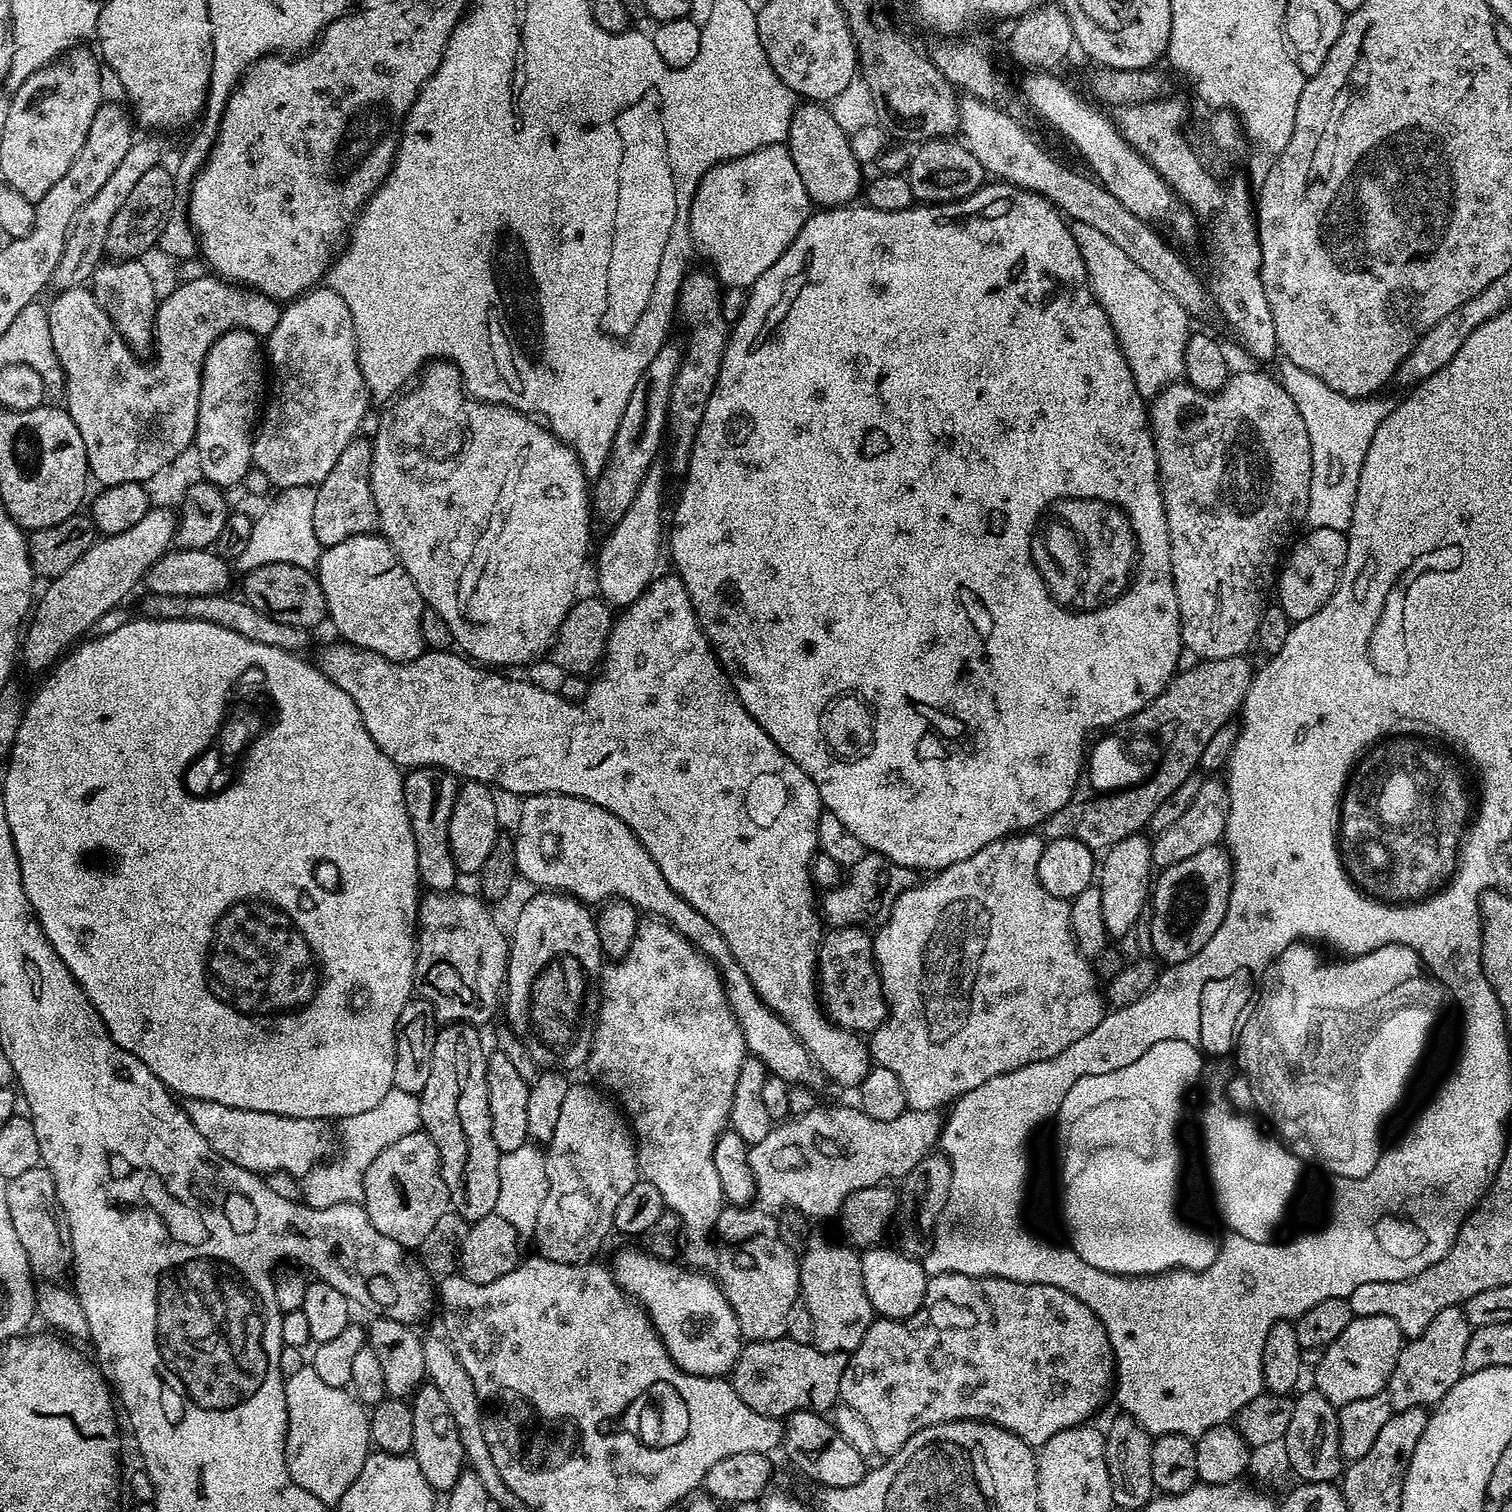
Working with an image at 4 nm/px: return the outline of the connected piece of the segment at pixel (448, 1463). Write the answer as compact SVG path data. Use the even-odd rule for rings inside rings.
M427 1382L416 1389L410 1403L414 1414L414 1442L410 1455L418 1462L418 1470L422 1470L433 1492L447 1493L466 1464L462 1438L458 1434L458 1426L454 1426L454 1414L450 1414L450 1406L446 1406L446 1398L442 1398L438 1386Z

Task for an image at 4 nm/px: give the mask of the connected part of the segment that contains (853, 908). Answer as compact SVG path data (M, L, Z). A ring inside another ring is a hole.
M868 852L853 866L847 869L846 875L841 879L836 888L829 888L822 896L822 916L825 921L829 920L832 928L858 928L861 926L879 926L887 921L890 910L896 899L906 890L915 888L918 883L917 873L906 866L898 866L898 862L890 862L890 858L880 856L876 852Z

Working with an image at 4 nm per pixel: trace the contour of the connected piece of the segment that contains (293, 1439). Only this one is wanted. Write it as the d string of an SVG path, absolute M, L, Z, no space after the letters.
M310 1364L304 1365L297 1374L287 1377L284 1393L287 1402L287 1440L284 1447L284 1457L290 1476L304 1490L318 1497L328 1507L340 1503L342 1495L350 1488L358 1473L365 1465L372 1443L369 1434L369 1424L365 1407L357 1400L351 1391L345 1388L328 1386L318 1377Z

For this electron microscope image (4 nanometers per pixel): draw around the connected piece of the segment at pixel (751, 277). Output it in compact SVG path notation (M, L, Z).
M771 144L716 164L706 173L690 206L690 234L695 251L712 260L711 267L721 285L748 290L762 278L762 274L766 274L766 270L770 270L770 266L774 266L774 262L778 262L778 258L782 258L813 211L812 199L806 194L806 186L802 186L794 158L790 158L784 144Z

